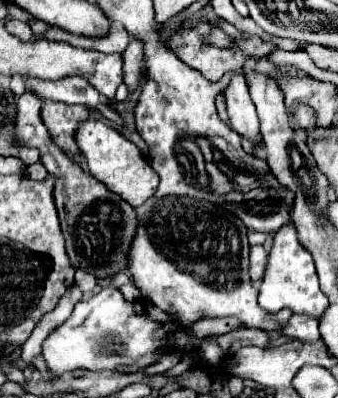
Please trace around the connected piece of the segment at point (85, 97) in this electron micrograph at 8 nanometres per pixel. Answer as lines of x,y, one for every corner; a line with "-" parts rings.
64,77
58,81
42,81
42,79
28,79
28,89
34,91
42,99
62,101
68,105
86,105
90,109
96,109
100,115
110,119
114,125
124,125
122,117
112,109
110,101
102,97
86,79
82,77

